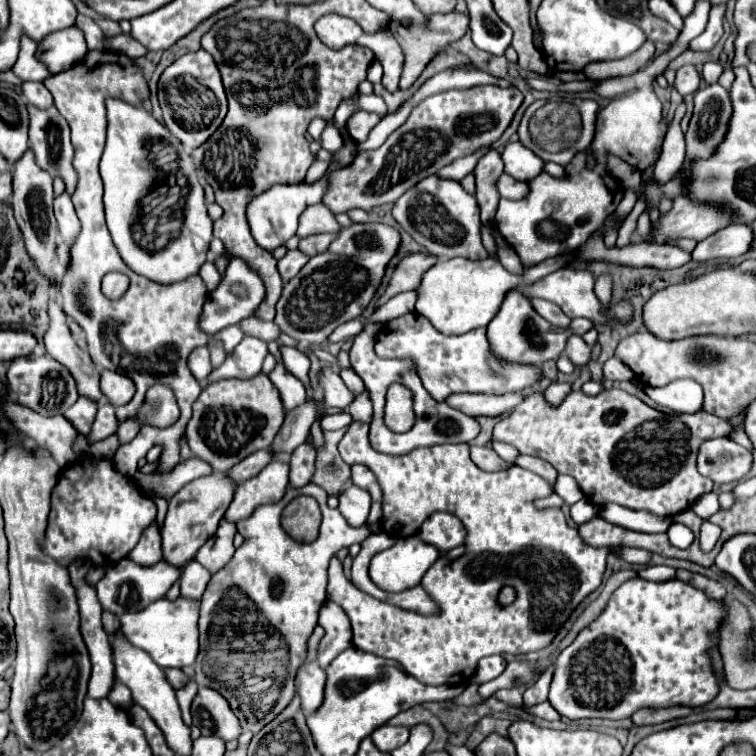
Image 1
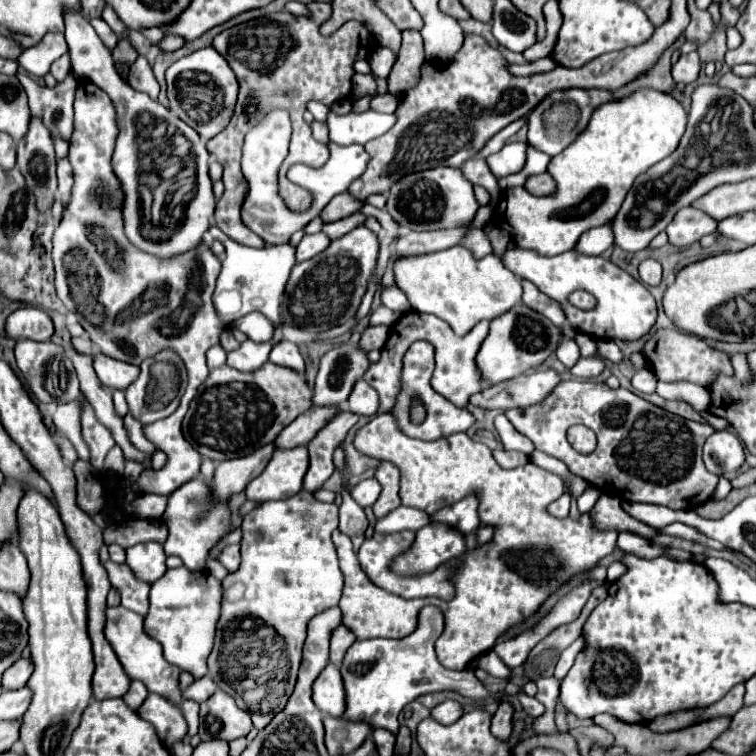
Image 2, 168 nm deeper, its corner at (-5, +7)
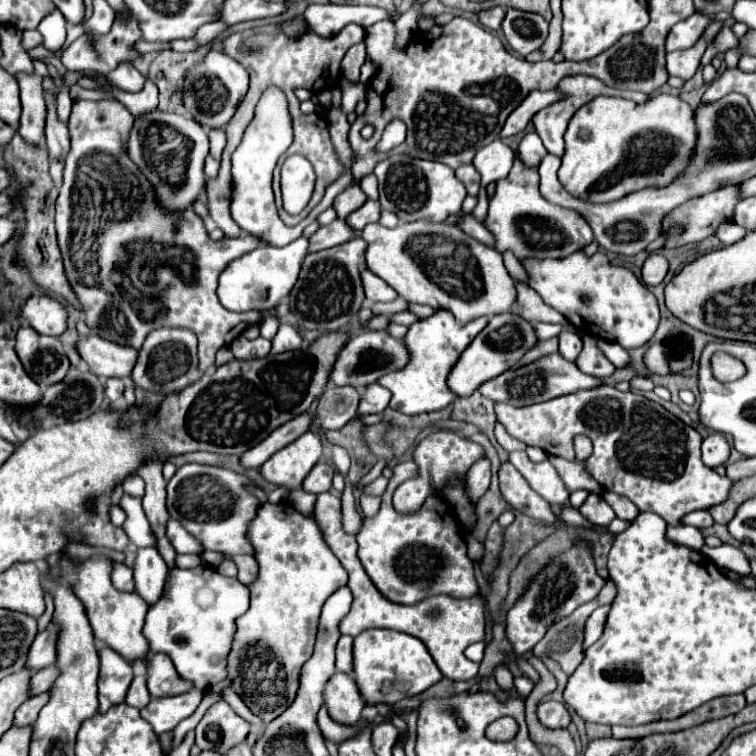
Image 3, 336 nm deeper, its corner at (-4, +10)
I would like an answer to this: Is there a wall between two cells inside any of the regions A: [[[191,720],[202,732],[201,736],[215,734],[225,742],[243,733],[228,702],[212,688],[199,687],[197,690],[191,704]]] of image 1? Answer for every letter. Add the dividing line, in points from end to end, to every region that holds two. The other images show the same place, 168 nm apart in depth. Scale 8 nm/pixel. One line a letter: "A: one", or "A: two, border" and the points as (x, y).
A: one

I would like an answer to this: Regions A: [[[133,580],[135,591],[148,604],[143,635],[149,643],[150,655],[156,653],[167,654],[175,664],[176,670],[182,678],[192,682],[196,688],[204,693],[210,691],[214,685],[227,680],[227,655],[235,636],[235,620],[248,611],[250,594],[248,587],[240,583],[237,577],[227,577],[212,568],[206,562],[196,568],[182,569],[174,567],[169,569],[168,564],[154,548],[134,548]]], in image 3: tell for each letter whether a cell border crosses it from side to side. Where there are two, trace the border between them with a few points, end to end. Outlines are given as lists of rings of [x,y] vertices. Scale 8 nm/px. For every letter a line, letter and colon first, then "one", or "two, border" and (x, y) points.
A: two, border (170, 569), (161, 593), (149, 605)

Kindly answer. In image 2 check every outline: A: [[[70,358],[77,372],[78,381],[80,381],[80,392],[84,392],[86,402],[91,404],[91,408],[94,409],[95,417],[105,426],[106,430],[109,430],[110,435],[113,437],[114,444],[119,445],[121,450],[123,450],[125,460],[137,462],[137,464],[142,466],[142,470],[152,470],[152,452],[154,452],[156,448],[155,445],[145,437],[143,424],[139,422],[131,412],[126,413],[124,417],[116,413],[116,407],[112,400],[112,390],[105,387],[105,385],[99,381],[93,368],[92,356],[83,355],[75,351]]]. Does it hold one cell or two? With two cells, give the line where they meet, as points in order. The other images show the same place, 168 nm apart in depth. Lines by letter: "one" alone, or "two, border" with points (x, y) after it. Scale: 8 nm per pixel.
A: two, border (124, 417), (123, 424), (129, 438), (138, 447), (151, 452)

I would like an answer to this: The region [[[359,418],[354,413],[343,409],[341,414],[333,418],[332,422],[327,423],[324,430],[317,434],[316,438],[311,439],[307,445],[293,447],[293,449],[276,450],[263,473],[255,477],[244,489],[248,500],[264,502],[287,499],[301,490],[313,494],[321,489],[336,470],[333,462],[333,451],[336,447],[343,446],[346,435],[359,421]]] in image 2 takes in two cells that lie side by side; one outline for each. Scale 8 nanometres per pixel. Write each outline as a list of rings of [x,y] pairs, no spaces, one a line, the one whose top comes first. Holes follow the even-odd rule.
[[[343,409],[341,414],[327,423],[324,430],[307,444],[309,450],[309,468],[303,481],[303,490],[313,494],[323,487],[336,470],[333,451],[343,446],[346,435],[359,421],[359,416]]]
[[[307,445],[276,450],[263,473],[244,489],[248,500],[264,502],[293,497],[303,490],[309,465]]]

